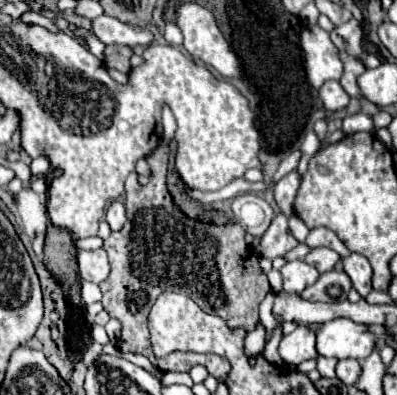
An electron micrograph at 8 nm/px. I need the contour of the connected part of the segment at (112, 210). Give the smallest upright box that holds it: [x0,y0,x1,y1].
[107,200,125,232]

